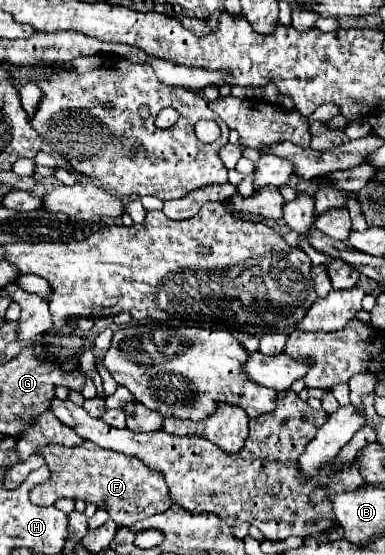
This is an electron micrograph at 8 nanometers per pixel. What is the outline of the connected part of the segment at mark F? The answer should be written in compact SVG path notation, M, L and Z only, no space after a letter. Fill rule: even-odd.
M89 441L75 447L63 445L62 449L61 445L61 449L53 449L54 447L41 449L47 459L51 477L43 485L31 489L31 503L53 505L59 497L83 499L107 509L117 525L135 525L137 521L155 513L163 513L171 507L171 497L163 475L159 471L147 469L147 465L143 465L143 461L139 461L137 457L127 457L119 451L103 449Z

